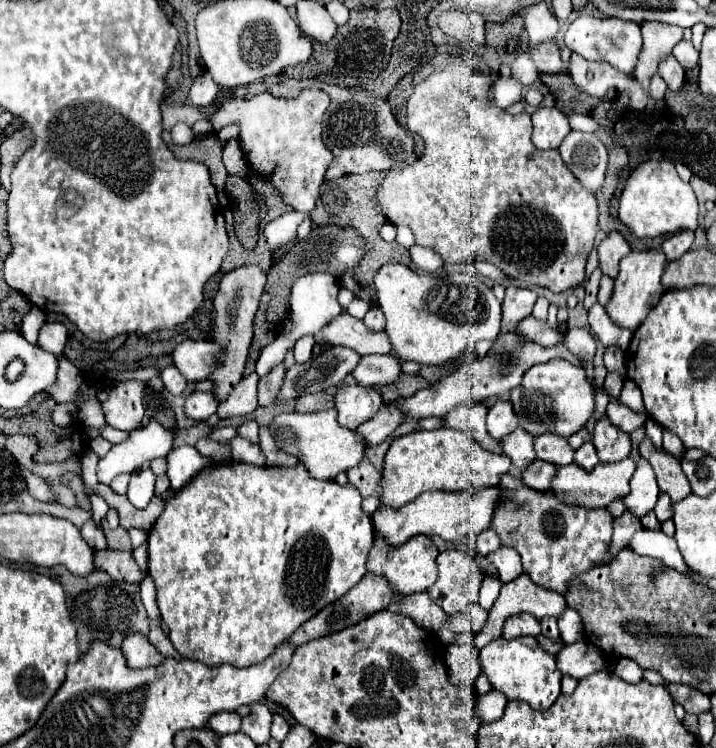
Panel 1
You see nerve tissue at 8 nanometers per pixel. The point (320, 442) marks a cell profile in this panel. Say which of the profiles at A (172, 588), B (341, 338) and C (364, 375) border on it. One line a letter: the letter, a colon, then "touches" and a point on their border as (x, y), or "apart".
A: touches (312, 474)
B: apart
C: apart

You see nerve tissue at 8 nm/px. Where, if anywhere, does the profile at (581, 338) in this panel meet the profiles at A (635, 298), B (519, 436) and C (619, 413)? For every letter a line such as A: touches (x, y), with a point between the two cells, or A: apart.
A: apart
B: apart
C: apart

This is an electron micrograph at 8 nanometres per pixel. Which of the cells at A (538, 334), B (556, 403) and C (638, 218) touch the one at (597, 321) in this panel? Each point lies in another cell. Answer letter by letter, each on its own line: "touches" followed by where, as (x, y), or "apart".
A: apart
B: apart
C: apart

